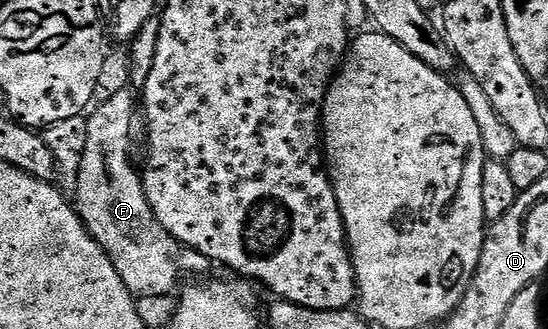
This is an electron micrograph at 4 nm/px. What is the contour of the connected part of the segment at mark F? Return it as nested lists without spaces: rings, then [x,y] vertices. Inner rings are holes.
[[[127,88],[116,90],[90,111],[85,152],[78,170],[73,200],[82,222],[111,258],[123,284],[136,299],[143,300],[169,295],[180,273],[208,275],[213,263],[206,255],[194,248],[186,248],[169,235],[147,202],[140,171],[135,170],[129,156],[133,122],[137,114],[132,94]]]

